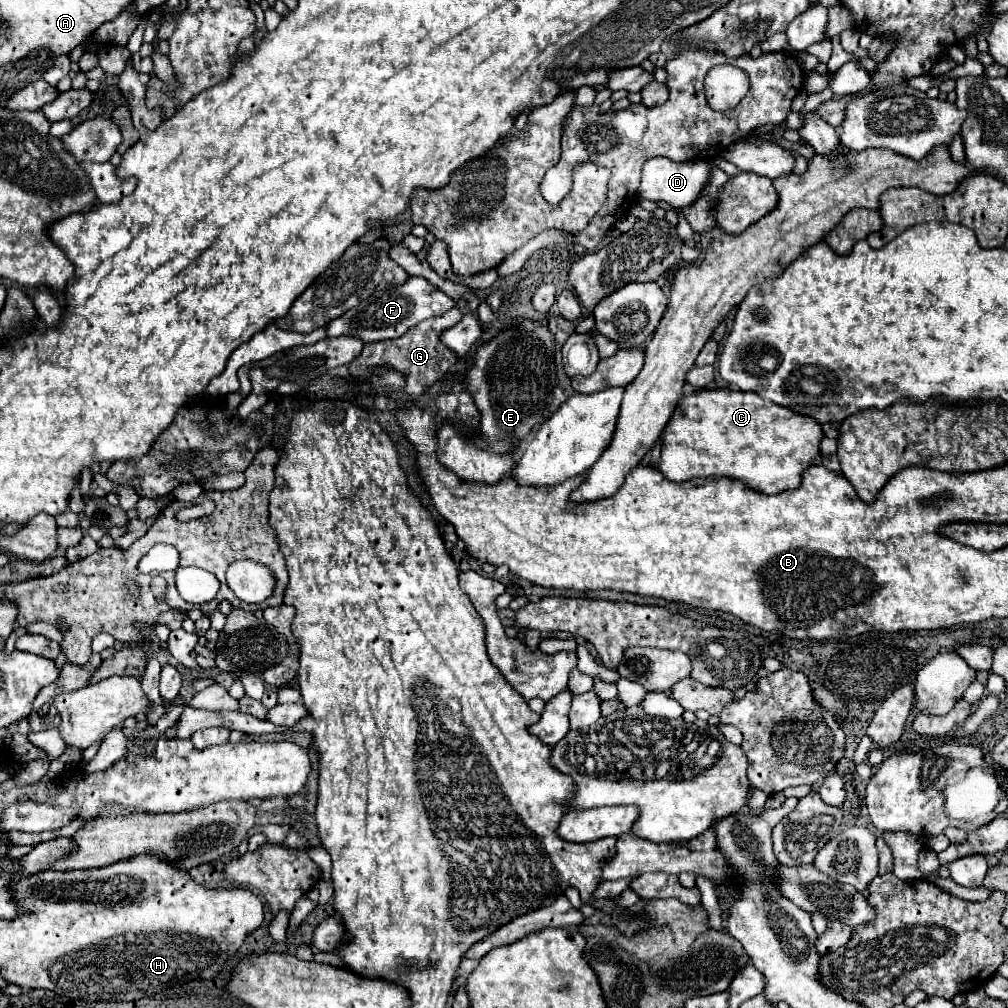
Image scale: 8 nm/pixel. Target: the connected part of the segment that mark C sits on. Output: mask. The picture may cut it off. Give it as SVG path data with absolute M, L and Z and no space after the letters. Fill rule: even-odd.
M702 388L692 392L690 396L682 396L670 422L666 424L660 436L662 456L658 462L658 470L672 482L728 476L738 478L764 494L778 494L800 484L802 472L820 456L818 444L822 436L822 426L814 418L786 410L770 400L760 398L754 392L742 392L738 388Z

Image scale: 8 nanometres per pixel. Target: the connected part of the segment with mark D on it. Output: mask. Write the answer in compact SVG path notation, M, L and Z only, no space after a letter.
M650 158L650 162L644 164L642 168L642 180L640 180L640 188L638 188L638 198L646 198L646 200L660 200L666 202L674 208L684 208L688 204L692 204L710 174L710 166L704 160L694 160L694 162L672 162L668 158Z

